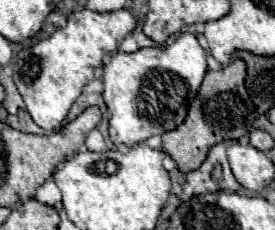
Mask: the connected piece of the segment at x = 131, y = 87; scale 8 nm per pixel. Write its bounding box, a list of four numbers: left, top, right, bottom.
[104,34,206,146]

